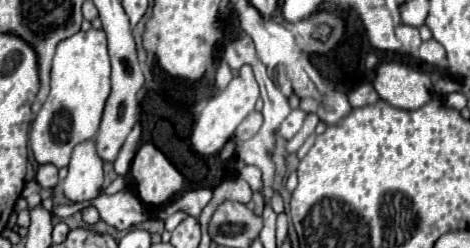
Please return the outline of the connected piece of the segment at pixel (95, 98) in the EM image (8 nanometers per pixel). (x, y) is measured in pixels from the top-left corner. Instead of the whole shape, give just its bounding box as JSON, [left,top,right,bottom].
[29,30,111,168]

